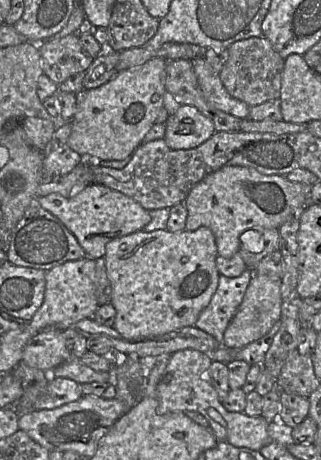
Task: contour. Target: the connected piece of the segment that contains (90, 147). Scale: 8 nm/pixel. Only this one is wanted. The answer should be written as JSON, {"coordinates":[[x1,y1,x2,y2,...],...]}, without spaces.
{"coordinates":[[152,59,143,65,134,66,115,74,105,84,94,89,83,89,77,95,77,108,71,120,69,147,84,157,84,160,123,160,132,156,142,144,145,135,156,123,159,111,164,107,166,66,170,60]]}

